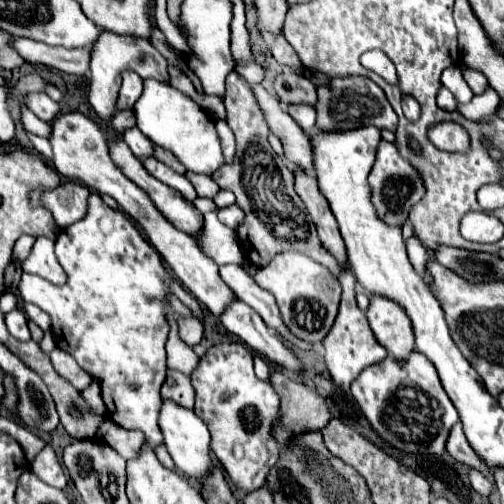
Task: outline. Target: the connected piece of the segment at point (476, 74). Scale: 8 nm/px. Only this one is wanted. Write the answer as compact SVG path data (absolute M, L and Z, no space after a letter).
M463 67L461 71L463 71L463 77L465 77L467 85L471 87L471 91L473 91L475 95L483 93L483 91L489 87L487 77L485 77L481 71L475 71L475 69L471 69L471 67Z

